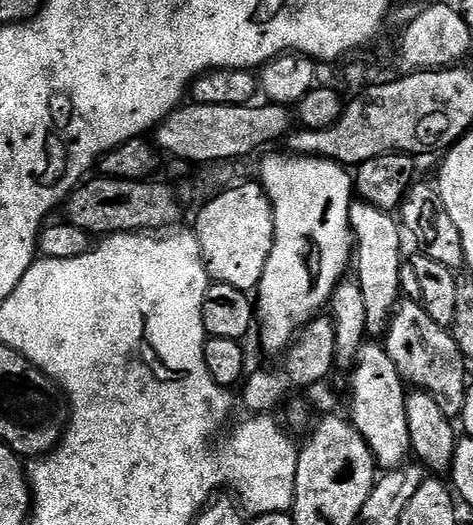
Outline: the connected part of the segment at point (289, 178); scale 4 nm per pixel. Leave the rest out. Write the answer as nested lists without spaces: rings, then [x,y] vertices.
[[[284,153],[284,154],[285,155],[269,155],[269,156],[267,156],[266,159],[263,160],[261,163],[261,176],[259,176],[259,182],[260,182],[261,186],[264,187],[265,192],[267,193],[267,195],[269,197],[269,203],[271,204],[271,206],[273,206],[273,224],[275,225],[275,233],[273,234],[273,244],[271,245],[271,253],[267,257],[267,265],[263,269],[263,277],[261,278],[261,282],[258,283],[255,288],[255,319],[256,319],[256,322],[259,324],[259,331],[260,331],[260,327],[261,327],[261,343],[262,343],[262,345],[265,346],[266,349],[269,351],[277,351],[276,353],[284,352],[286,350],[286,348],[288,348],[289,344],[293,342],[297,332],[300,331],[301,328],[304,327],[305,324],[308,323],[310,319],[314,318],[314,316],[316,316],[318,314],[318,312],[320,312],[322,310],[322,308],[324,308],[324,307],[321,307],[324,305],[324,303],[326,306],[326,304],[328,304],[330,302],[330,300],[332,300],[333,292],[337,290],[339,284],[342,282],[341,274],[344,273],[345,266],[347,266],[348,263],[350,266],[351,252],[354,250],[354,247],[355,247],[355,236],[353,234],[352,226],[349,222],[349,209],[350,209],[350,207],[354,206],[354,203],[355,203],[355,179],[354,179],[354,176],[352,174],[350,174],[350,172],[348,175],[348,173],[345,172],[348,170],[346,170],[346,168],[344,166],[342,166],[342,164],[335,163],[331,159],[323,159],[323,158],[320,158],[316,155],[294,155],[292,153]]]

